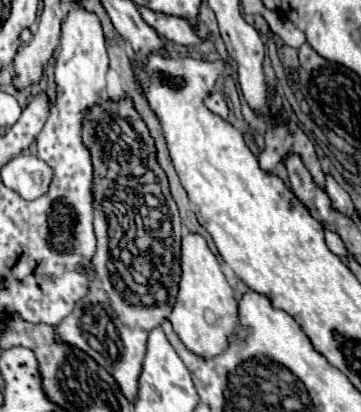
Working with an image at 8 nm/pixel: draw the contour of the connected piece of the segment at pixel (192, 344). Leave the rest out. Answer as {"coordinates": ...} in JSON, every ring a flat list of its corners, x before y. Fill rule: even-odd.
{"coordinates":[[185,233,181,241,181,281,177,301,169,313,169,321,179,339,197,355,219,355,225,351,227,337,237,327,237,299,229,287,217,257,199,233]]}

